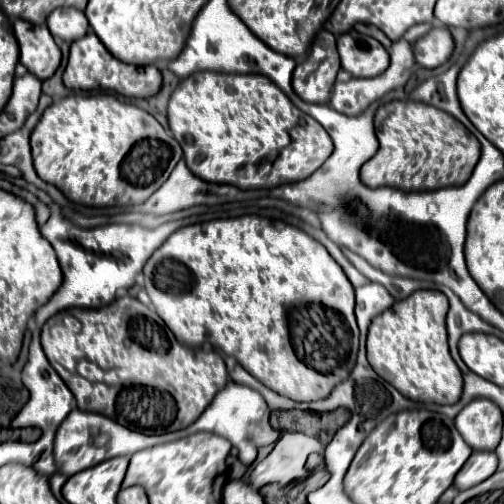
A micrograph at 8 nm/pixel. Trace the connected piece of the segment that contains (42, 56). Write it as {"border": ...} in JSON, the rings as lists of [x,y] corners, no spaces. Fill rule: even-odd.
{"border":[[[21,19],[13,23],[13,29],[21,49],[19,61],[41,81],[49,79],[61,63],[61,49],[49,29],[45,25],[29,25],[29,21]]]}

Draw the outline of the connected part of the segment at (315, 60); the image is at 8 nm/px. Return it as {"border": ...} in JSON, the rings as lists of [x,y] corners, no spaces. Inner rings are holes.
{"border":[[[321,29],[313,41],[309,57],[293,71],[293,89],[303,101],[327,103],[339,69],[341,63],[335,35]]]}

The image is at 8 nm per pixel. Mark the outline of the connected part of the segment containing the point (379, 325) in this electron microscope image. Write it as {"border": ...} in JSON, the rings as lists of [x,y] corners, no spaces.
{"border":[[[415,291],[393,303],[369,325],[367,359],[371,367],[407,399],[453,405],[461,397],[461,371],[451,359],[447,345],[447,307],[447,297],[439,291]]]}

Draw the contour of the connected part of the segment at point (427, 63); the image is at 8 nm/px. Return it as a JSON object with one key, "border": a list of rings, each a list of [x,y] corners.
{"border":[[[433,27],[427,35],[413,43],[415,61],[425,69],[443,65],[453,53],[453,37],[445,27]]]}

